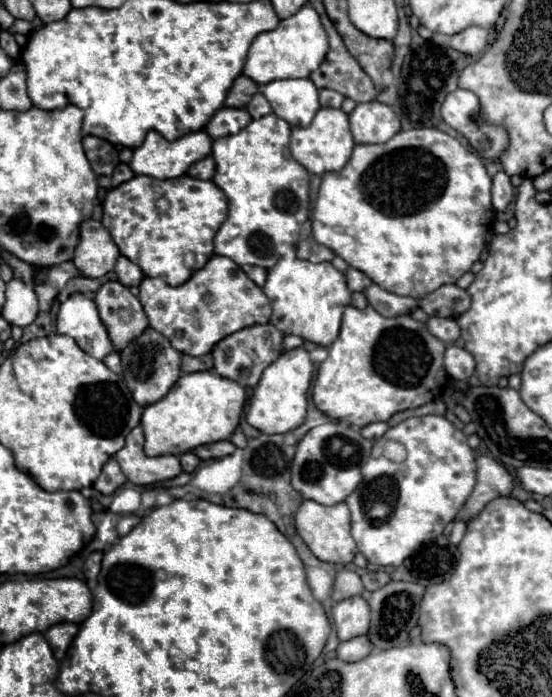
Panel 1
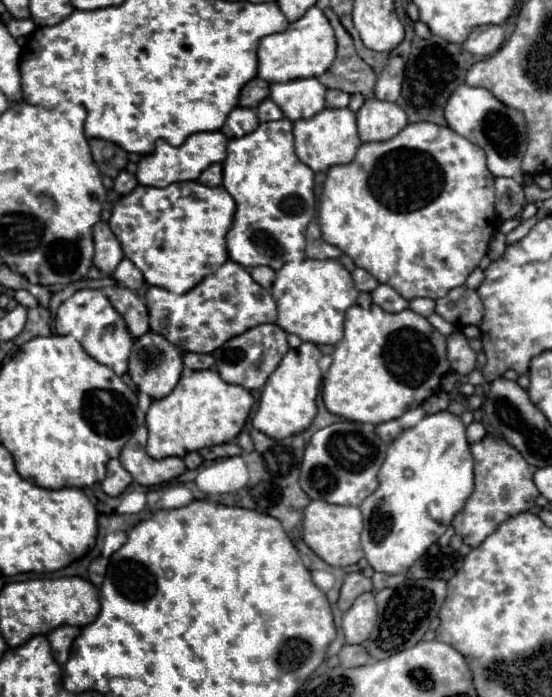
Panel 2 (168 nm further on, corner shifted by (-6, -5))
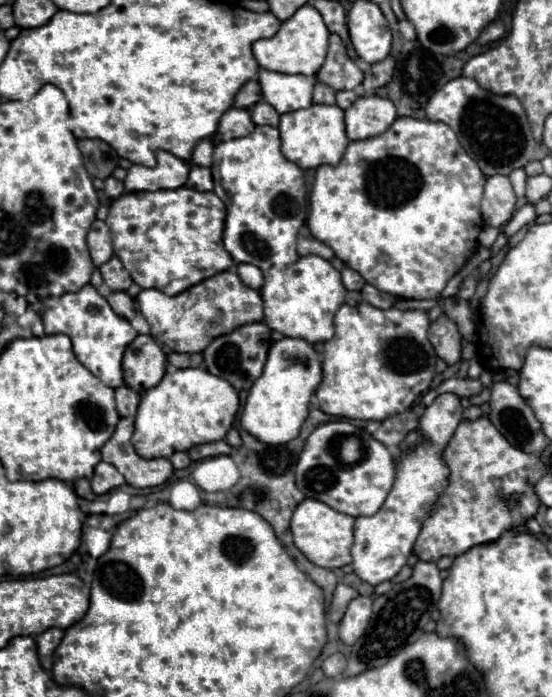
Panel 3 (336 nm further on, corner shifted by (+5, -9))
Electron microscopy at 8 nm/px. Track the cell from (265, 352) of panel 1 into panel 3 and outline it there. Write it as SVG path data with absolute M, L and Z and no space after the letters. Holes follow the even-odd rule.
M256 322L256 324L244 324L244 328L236 328L236 332L218 336L202 352L206 370L218 378L226 378L236 390L250 390L252 384L260 378L262 368L266 364L268 350L272 346L270 334L272 334L272 330L264 322Z

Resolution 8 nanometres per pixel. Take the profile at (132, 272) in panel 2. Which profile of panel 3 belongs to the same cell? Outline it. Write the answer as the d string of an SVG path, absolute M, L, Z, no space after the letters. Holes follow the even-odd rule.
M112 256L112 260L108 260L106 264L100 266L100 272L102 272L102 278L104 282L110 286L110 290L118 292L118 290L128 290L130 284L132 284L132 278L128 276L128 272L124 270L124 266L120 264L120 260L116 256Z

